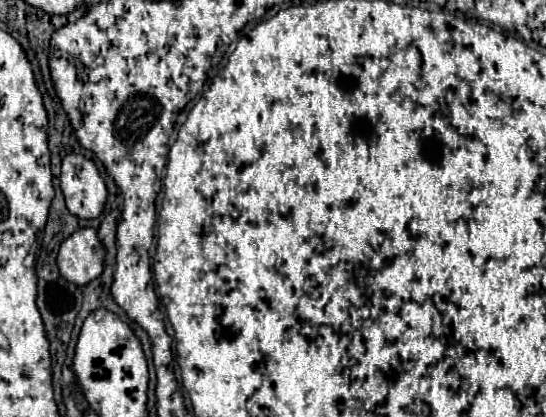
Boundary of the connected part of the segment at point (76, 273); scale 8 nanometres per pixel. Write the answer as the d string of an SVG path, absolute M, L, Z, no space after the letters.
M78 229L60 245L56 265L66 281L86 285L102 273L104 255L96 229Z

